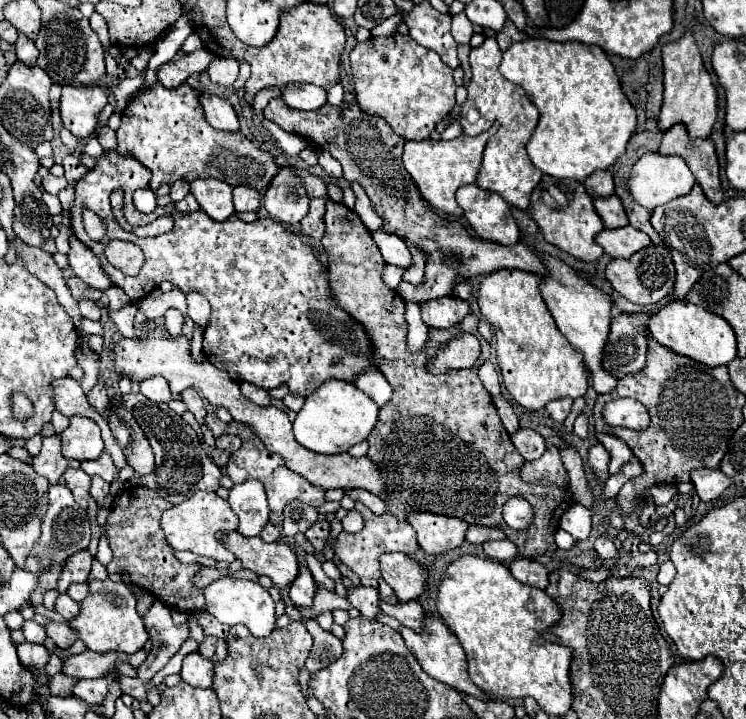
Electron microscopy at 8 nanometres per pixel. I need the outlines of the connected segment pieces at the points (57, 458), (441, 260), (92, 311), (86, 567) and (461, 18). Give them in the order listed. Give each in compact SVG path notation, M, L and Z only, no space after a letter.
M50 436L44 438L42 442L42 450L38 456L34 456L32 460L32 468L36 470L36 474L44 476L50 484L56 484L60 480L60 476L64 474L66 468L80 468L80 462L77 460L66 460L60 452L60 436Z
M274 98L264 108L264 116L274 120L282 130L298 134L308 142L316 144L318 150L328 150L342 164L344 178L348 182L358 182L366 190L374 210L384 220L384 230L416 242L416 246L422 246L422 250L428 254L424 284L414 286L402 281L397 291L405 302L428 302L448 296L452 294L456 282L484 276L502 268L546 274L538 254L526 242L518 242L516 246L496 246L494 242L480 242L480 238L470 236L458 222L440 218L420 198L412 178L408 178L408 172L402 164L404 140L396 132L392 132L382 118L366 114L356 102L346 106L324 104L314 112L300 112L288 110L284 102L280 102L280 98Z
M80 300L80 312L82 312L82 316L84 318L88 318L88 320L100 320L100 308L96 306L96 302L92 302L92 300Z
M86 550L74 554L68 558L68 562L62 568L62 574L58 578L58 592L66 592L66 588L72 582L86 582L90 576L90 566L92 566L92 556L88 556Z
M464 12L460 14L454 14L452 16L452 36L458 44L468 44L474 34L474 28L472 28L472 22L466 18Z

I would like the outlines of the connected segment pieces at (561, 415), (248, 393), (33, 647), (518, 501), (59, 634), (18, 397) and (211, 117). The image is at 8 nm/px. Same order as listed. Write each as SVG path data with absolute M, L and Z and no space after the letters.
M562 398L562 400L552 400L546 404L546 412L550 414L550 418L554 422L564 422L566 416L570 414L572 408L572 400L570 398Z
M242 382L242 384L240 384L240 390L242 390L242 394L244 394L250 402L254 402L254 404L258 404L258 406L268 406L268 404L270 404L270 396L268 396L268 392L266 392L264 388L258 388L258 386L254 386L254 384Z
M24 642L24 644L18 644L18 656L20 656L20 662L26 666L26 668L34 668L38 670L42 676L48 678L46 674L46 664L50 660L50 652L42 646L42 644L30 644L30 642Z
M516 496L504 504L504 522L510 528L522 530L524 526L528 526L530 520L532 520L532 508L528 506L528 502L524 498Z
M46 622L44 624L48 638L52 638L60 648L70 648L74 640L78 638L76 632L68 624L58 624L58 622Z
M14 392L12 394L12 414L16 420L26 420L32 416L32 402L22 394L22 392Z
M202 92L200 98L202 98L200 104L204 108L204 116L212 128L228 130L228 132L236 132L240 128L234 108L224 98L218 98L208 92Z

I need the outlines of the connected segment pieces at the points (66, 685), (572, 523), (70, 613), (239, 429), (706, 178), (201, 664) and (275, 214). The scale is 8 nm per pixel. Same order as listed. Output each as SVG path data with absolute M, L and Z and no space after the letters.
M62 672L60 674L56 674L56 676L52 676L50 678L50 690L52 690L52 694L56 694L56 696L70 696L70 688L76 684L76 680L74 678L68 678L68 676L64 676Z
M572 504L560 518L560 528L572 534L574 540L586 540L590 534L590 524L592 524L592 510Z
M60 594L58 600L56 600L54 610L56 610L58 614L62 614L64 620L72 620L72 618L76 618L76 614L80 612L80 604L74 602L68 594Z
M216 412L206 414L204 424L212 430L214 438L218 438L218 436L222 436L222 434L236 434L236 436L240 436L242 446L240 446L238 452L234 452L234 454L230 456L230 460L228 460L228 464L226 464L226 474L230 476L230 480L232 480L234 484L246 482L246 480L250 480L250 478L256 478L256 480L260 480L260 482L264 484L264 490L266 490L266 496L268 496L268 504L270 504L270 522L272 522L274 526L280 526L280 522L282 522L282 508L286 506L286 502L290 502L290 500L294 500L294 498L298 498L298 500L302 500L302 502L306 502L306 504L310 504L310 506L314 506L314 508L320 508L320 506L326 502L326 500L324 500L324 490L320 490L320 488L308 484L302 476L290 472L290 470L286 468L284 460L282 460L280 456L276 456L276 454L270 454L270 452L266 450L266 446L260 442L260 438L256 438L256 436L248 430L248 426L244 426L244 424L240 424L240 422L224 424L224 422L216 416Z
M676 124L664 132L660 154L684 158L696 182L702 186L706 198L710 198L714 204L722 204L724 192L718 176L718 158L714 152L714 142L710 138L692 140L686 128L682 124Z
M198 652L188 654L184 658L182 664L182 672L180 672L182 680L190 686L198 686L198 688L210 688L212 686L212 678L214 678L214 660L202 658Z
M280 166L263 196L263 205L272 218L284 224L298 224L309 210L310 199L292 166Z

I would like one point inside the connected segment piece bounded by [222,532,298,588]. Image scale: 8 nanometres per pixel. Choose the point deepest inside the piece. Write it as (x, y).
(277, 561)

